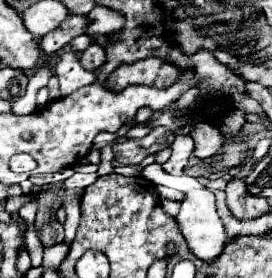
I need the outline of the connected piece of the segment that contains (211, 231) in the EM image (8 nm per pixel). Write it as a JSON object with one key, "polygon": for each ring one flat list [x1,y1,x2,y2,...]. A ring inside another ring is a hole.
{"polygon":[[151,163,147,167,141,169,141,177,147,179,147,181,153,181,155,185,165,185,165,187,171,187,171,189,177,189,181,191,185,197,181,201,181,211,179,215,175,217,177,223,179,223,179,229,189,245,189,249,203,261,213,261,225,247,227,243,227,233,223,229,223,223,215,211,215,195,207,189,207,187,201,187,195,177,189,177,189,175,183,175,183,177,175,177,175,175,169,175,163,171,163,167,159,163]]}

